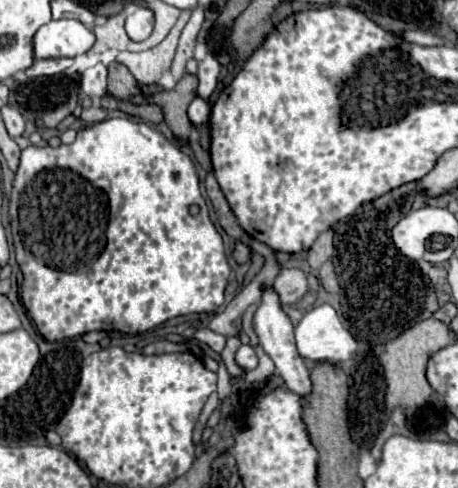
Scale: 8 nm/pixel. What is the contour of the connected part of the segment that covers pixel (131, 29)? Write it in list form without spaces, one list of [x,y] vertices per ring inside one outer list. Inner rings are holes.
[[[141,7],[141,9],[137,9],[133,15],[129,15],[125,19],[125,31],[127,31],[131,41],[143,41],[143,39],[149,37],[151,25],[147,29],[147,25],[145,25],[145,13],[151,13],[151,9],[149,7]]]

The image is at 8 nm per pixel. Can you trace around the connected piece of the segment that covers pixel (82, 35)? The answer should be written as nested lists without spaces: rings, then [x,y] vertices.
[[[75,19],[49,21],[33,35],[33,55],[35,59],[75,57],[87,53],[93,43],[95,35],[83,23]]]

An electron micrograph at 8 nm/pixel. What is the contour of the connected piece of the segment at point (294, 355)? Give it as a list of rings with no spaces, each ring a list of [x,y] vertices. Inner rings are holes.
[[[265,289],[265,295],[257,307],[257,313],[255,313],[255,331],[257,331],[257,337],[259,337],[259,345],[265,349],[265,353],[273,359],[275,367],[277,367],[277,373],[283,377],[285,385],[301,395],[301,397],[307,397],[311,393],[311,377],[309,377],[309,369],[303,361],[303,357],[297,353],[297,347],[295,347],[295,337],[293,337],[293,325],[291,325],[291,319],[283,313],[281,309],[281,303],[277,303],[277,295],[273,295],[273,289]]]

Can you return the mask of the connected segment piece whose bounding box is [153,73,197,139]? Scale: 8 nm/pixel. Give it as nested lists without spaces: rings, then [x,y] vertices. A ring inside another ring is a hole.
[[[189,73],[175,85],[175,89],[153,95],[153,103],[157,103],[163,109],[167,127],[183,139],[187,139],[191,133],[187,107],[195,95],[197,95],[197,77]]]

